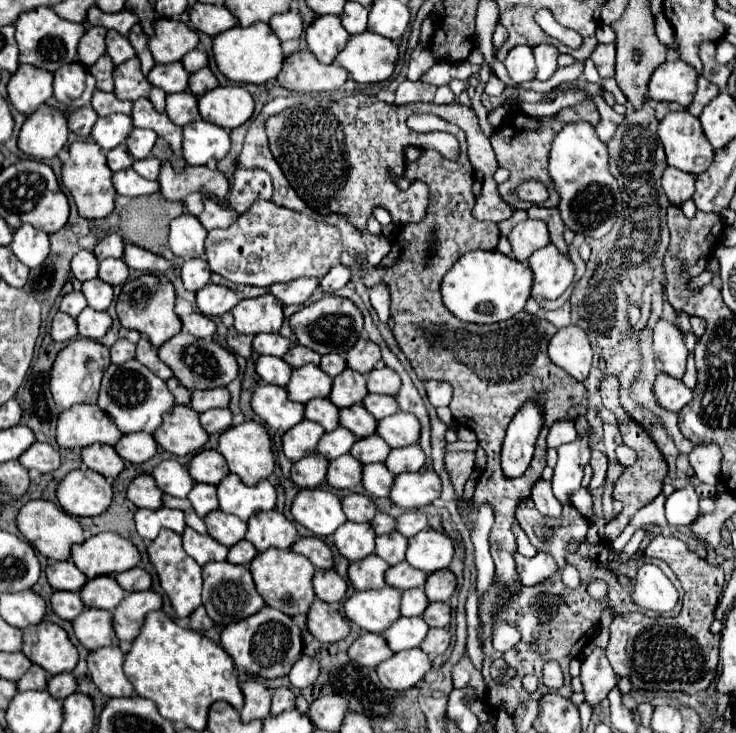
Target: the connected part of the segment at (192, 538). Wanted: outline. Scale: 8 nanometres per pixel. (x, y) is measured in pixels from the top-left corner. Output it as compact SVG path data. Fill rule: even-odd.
M185 528L183 532L183 548L185 552L197 562L197 564L207 564L213 560L225 560L229 548L213 540L209 534L199 534L191 528Z

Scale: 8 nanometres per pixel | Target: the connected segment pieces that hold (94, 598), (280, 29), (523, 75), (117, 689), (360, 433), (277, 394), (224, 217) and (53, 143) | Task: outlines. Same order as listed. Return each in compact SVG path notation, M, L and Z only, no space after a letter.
M97 576L93 580L87 580L85 584L79 590L79 596L85 606L113 610L115 604L119 604L125 596L125 590L119 588L119 584L113 576Z
M285 12L285 14L277 14L269 20L271 30L277 34L279 40L291 40L291 38L299 38L303 32L303 20L301 14L295 12Z
M515 46L509 50L507 58L503 60L507 74L513 82L529 82L535 78L535 58L531 46Z
M117 646L89 652L87 668L93 684L109 698L133 696L135 690L123 674L123 652Z
M355 404L351 408L343 408L339 412L339 424L345 426L347 430L351 430L357 438L367 438L377 428L377 420L361 404Z
M275 384L257 386L251 396L251 408L267 426L279 432L287 432L305 416L305 406L291 402L287 390Z
M207 198L205 200L205 210L199 216L199 222L203 224L205 230L213 230L213 228L229 228L235 220L237 220L237 212Z
M39 106L19 132L19 150L37 160L49 160L67 144L67 118L53 106Z

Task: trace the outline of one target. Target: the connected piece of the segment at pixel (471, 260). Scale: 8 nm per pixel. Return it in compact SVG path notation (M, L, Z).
M473 250L461 256L453 268L445 274L441 284L441 296L445 308L453 312L455 318L463 322L491 324L513 318L525 308L525 302L531 294L533 274L527 264L517 262L497 250Z

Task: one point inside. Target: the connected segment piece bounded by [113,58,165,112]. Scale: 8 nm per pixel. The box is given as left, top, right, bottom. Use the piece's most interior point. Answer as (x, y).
(130, 84)

